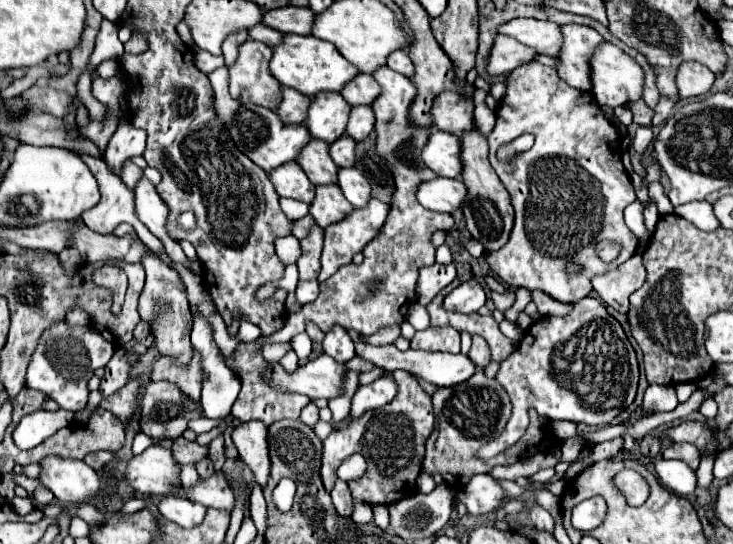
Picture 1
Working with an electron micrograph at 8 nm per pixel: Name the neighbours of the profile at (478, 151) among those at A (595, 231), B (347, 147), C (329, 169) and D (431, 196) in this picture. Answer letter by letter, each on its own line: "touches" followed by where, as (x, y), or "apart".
A: touches (507, 193)
B: apart
C: apart
D: touches (465, 189)

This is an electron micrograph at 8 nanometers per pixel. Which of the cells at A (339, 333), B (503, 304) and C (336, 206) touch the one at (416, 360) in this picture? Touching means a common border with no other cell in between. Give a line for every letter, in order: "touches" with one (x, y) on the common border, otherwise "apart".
A: touches (352, 340)
B: apart
C: apart

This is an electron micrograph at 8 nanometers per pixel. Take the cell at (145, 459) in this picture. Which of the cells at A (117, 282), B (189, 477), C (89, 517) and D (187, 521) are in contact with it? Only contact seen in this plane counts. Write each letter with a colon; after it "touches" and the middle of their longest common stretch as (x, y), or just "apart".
A: apart
B: touches (179, 474)
C: apart
D: touches (167, 494)

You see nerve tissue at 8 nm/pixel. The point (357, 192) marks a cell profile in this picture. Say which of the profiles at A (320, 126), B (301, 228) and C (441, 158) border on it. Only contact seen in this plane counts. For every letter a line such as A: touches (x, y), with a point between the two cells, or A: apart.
A: apart
B: apart
C: apart

